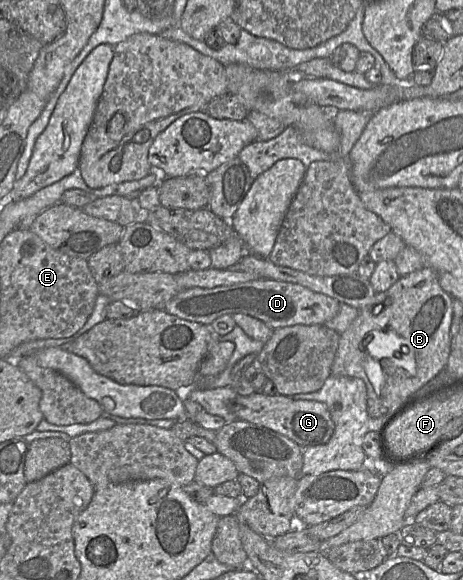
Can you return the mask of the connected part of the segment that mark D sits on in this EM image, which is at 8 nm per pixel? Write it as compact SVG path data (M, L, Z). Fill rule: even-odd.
M256 279L214 288L189 288L182 290L163 308L181 319L210 325L222 315L247 314L264 322L272 329L293 325L324 325L336 316L340 302L325 294L314 292L299 284Z

